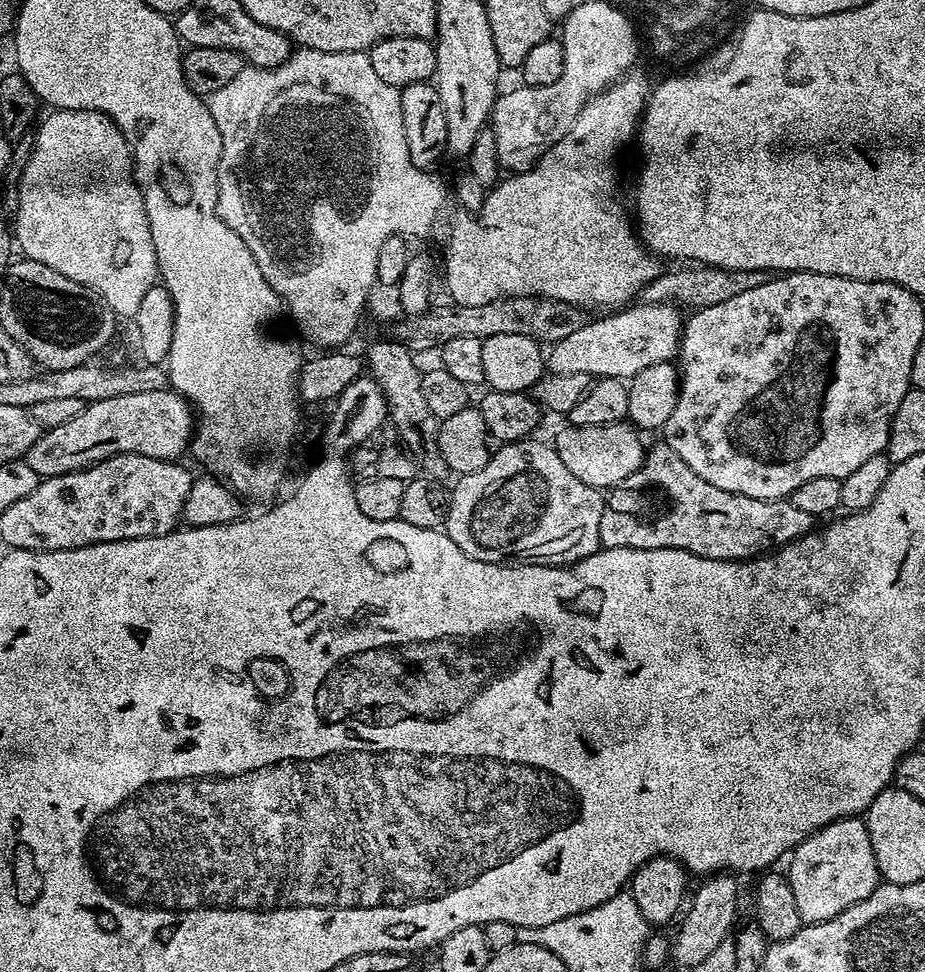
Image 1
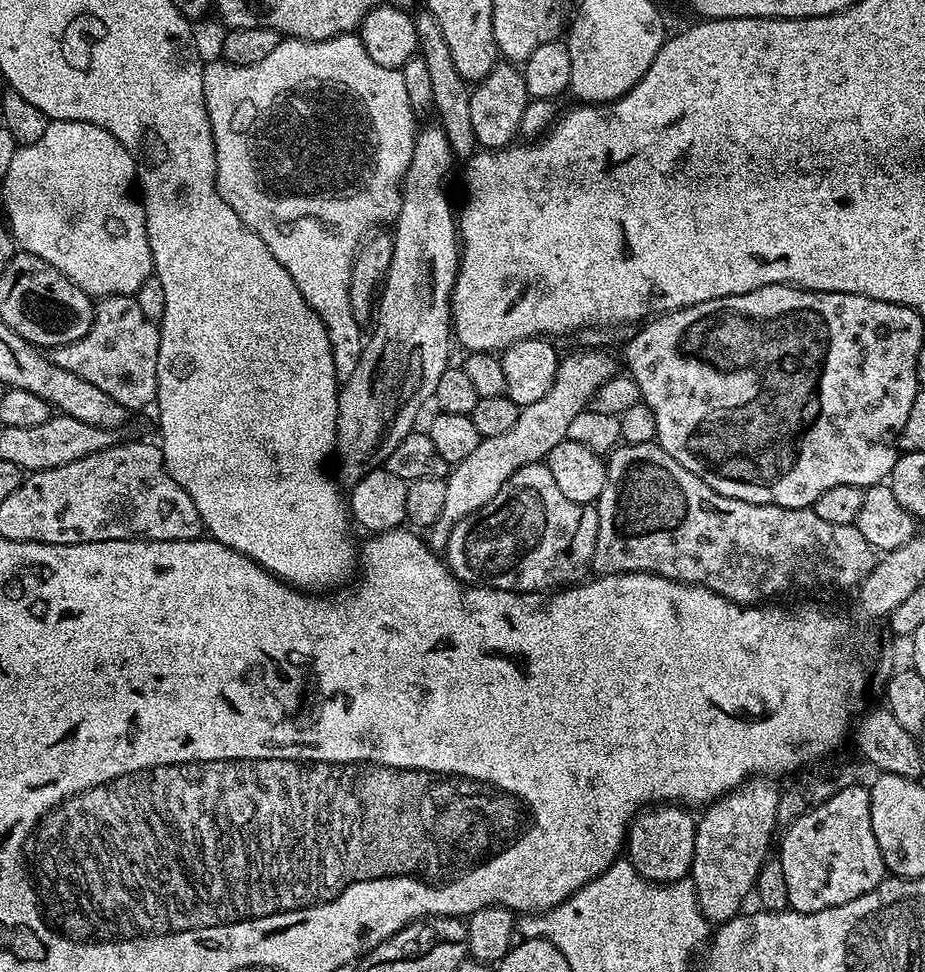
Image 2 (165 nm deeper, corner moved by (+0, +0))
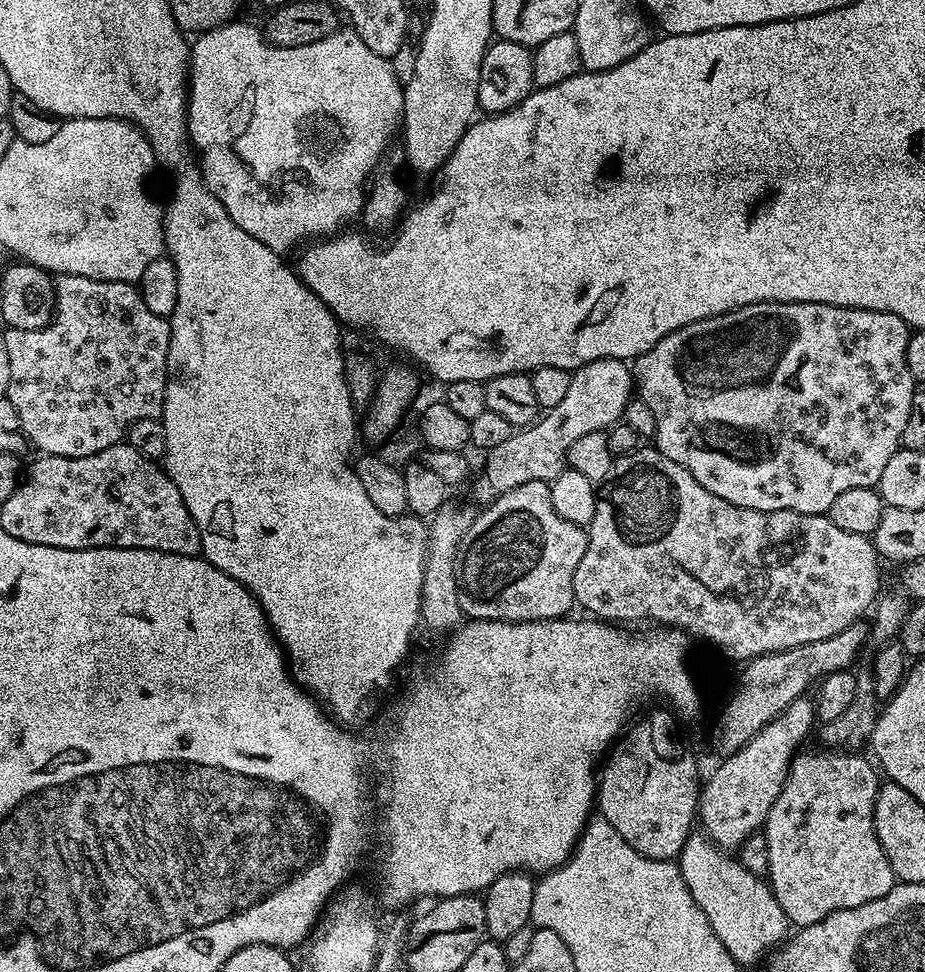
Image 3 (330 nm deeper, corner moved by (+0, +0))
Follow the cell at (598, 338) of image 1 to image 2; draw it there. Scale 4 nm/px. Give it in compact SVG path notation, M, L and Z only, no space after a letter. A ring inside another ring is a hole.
M580 350L577 356L565 355L556 371L554 386L550 386L548 393L543 398L538 398L538 402L521 408L518 422L514 422L511 430L506 430L506 434L483 437L479 446L467 458L451 465L446 477L446 503L442 509L442 518L438 518L438 522L434 522L426 532L429 548L447 549L450 530L459 520L486 506L486 502L498 494L510 474L527 464L541 463L550 454L550 450L558 446L558 442L568 439L570 418L582 414L591 405L592 395L598 386L617 375L618 364L616 368L615 362L604 352L607 351Z

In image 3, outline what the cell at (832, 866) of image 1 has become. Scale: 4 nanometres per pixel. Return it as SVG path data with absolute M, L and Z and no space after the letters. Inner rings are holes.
M801 750L792 759L782 794L778 794L774 806L770 806L762 829L770 850L767 879L772 893L778 898L778 906L782 906L788 921L800 928L838 910L866 906L866 902L874 902L874 898L890 894L898 882L878 842L874 826L876 795L882 783L877 765L867 755L864 757L864 754L853 754L847 750L808 751Z

